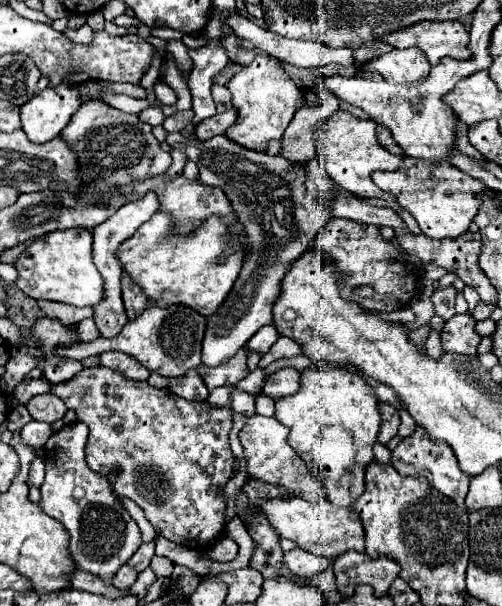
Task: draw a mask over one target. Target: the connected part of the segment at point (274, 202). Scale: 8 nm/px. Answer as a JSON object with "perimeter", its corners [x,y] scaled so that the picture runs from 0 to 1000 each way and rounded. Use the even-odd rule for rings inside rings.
{"perimeter":[[[361,218],[333,221],[341,244],[369,244],[369,254],[396,277],[396,297],[412,307],[432,307],[456,327],[468,356],[488,380],[492,419],[484,446],[436,505],[436,512],[412,525],[412,548],[404,561],[400,601],[373,611],[353,624],[333,624],[333,640],[369,660],[412,660],[416,644],[396,620],[396,607],[448,601],[520,538],[544,531],[544,502],[560,485],[560,462],[576,449],[580,436],[596,429],[647,370],[663,360],[659,337],[675,323],[671,304],[655,294],[635,261],[616,267],[580,267],[560,254],[536,257],[520,248],[480,244],[448,221],[416,231],[369,228]]]}

